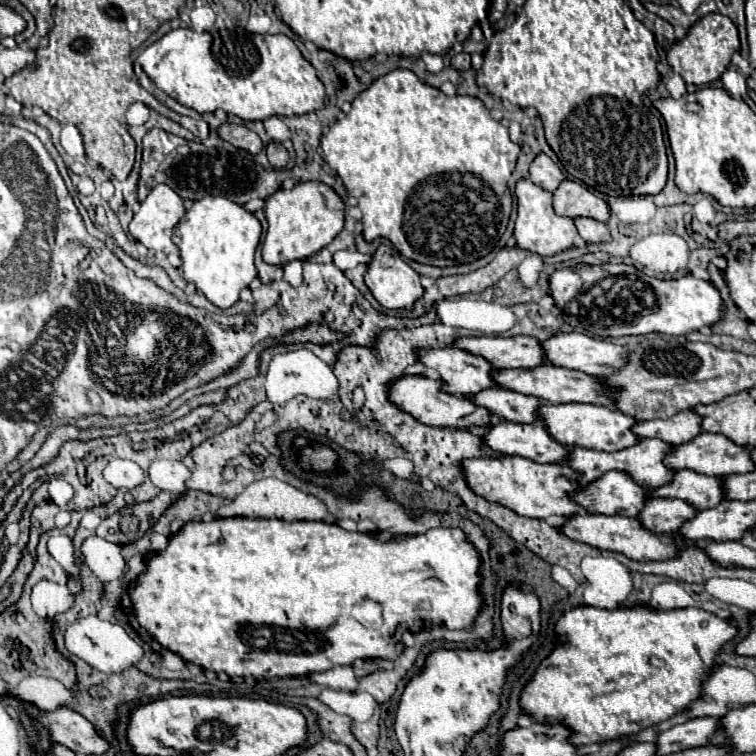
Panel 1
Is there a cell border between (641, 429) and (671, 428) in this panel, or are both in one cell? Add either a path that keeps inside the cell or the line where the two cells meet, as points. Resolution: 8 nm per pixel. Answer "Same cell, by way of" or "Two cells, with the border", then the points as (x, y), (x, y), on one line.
Same cell, by way of (655, 425)

